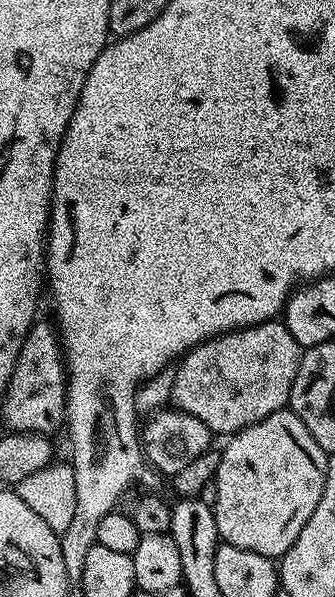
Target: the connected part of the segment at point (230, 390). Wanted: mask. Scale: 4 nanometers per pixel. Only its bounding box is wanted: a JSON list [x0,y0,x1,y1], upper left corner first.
[171,321,302,437]

